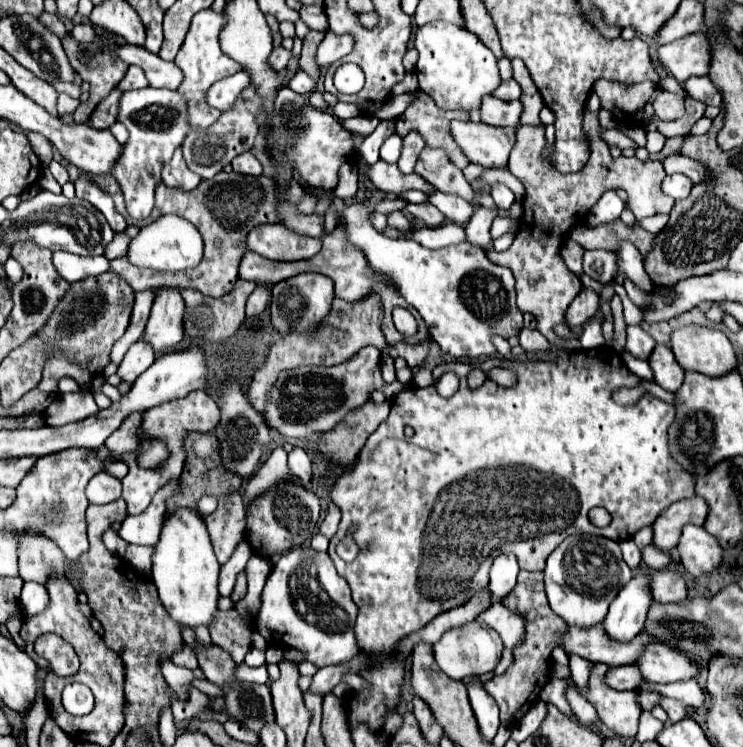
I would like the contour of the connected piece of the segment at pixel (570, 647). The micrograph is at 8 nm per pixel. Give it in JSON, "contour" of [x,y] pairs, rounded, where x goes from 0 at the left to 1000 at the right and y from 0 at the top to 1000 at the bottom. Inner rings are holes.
{"contour":[[[803,834],[803,839],[763,839],[763,845],[752,853],[752,861],[755,861],[755,869],[763,874],[763,877],[779,877],[785,882],[793,882],[798,888],[814,888],[820,893],[830,893],[830,890],[847,890],[857,882],[857,877],[865,871],[868,861],[879,861],[884,855],[876,855],[871,847],[860,847],[849,861],[828,861],[822,858],[809,834]]]}

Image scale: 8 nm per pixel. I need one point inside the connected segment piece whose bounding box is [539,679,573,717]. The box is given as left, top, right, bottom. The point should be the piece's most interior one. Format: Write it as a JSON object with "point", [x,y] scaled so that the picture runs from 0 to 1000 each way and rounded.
{"point":[746,926]}

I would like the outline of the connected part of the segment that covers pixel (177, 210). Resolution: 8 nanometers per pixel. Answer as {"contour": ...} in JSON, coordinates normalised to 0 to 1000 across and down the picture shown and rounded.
{"contour":[[[297,229],[281,242],[271,242],[260,256],[238,253],[238,250],[225,250],[219,242],[211,245],[209,253],[209,277],[206,285],[201,288],[201,296],[214,293],[217,288],[241,288],[252,296],[257,296],[265,309],[271,312],[276,323],[276,341],[271,355],[252,363],[240,365],[209,363],[192,360],[192,357],[179,357],[171,344],[152,347],[149,349],[149,363],[168,373],[168,379],[184,392],[192,387],[214,387],[219,383],[238,384],[249,387],[260,384],[271,390],[273,395],[281,398],[300,398],[306,395],[316,376],[322,373],[322,349],[327,344],[330,333],[330,317],[343,301],[354,299],[376,299],[373,290],[373,256],[370,245],[359,240],[357,234],[351,237],[338,237],[338,234],[322,234],[322,232],[303,232]]]}

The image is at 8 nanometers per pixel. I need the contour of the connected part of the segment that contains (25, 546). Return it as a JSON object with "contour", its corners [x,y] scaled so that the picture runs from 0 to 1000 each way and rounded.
{"contour":[[[28,711],[26,716],[26,772],[31,778],[61,780],[69,764],[87,767],[90,751],[85,740],[77,738],[74,727],[50,716],[47,711]]]}

